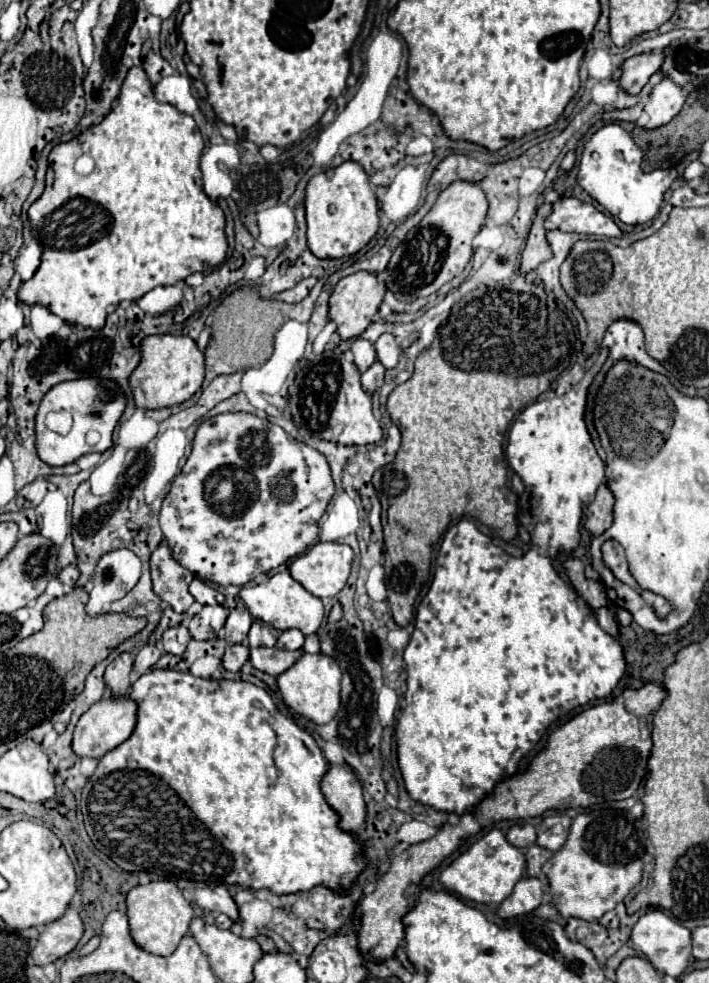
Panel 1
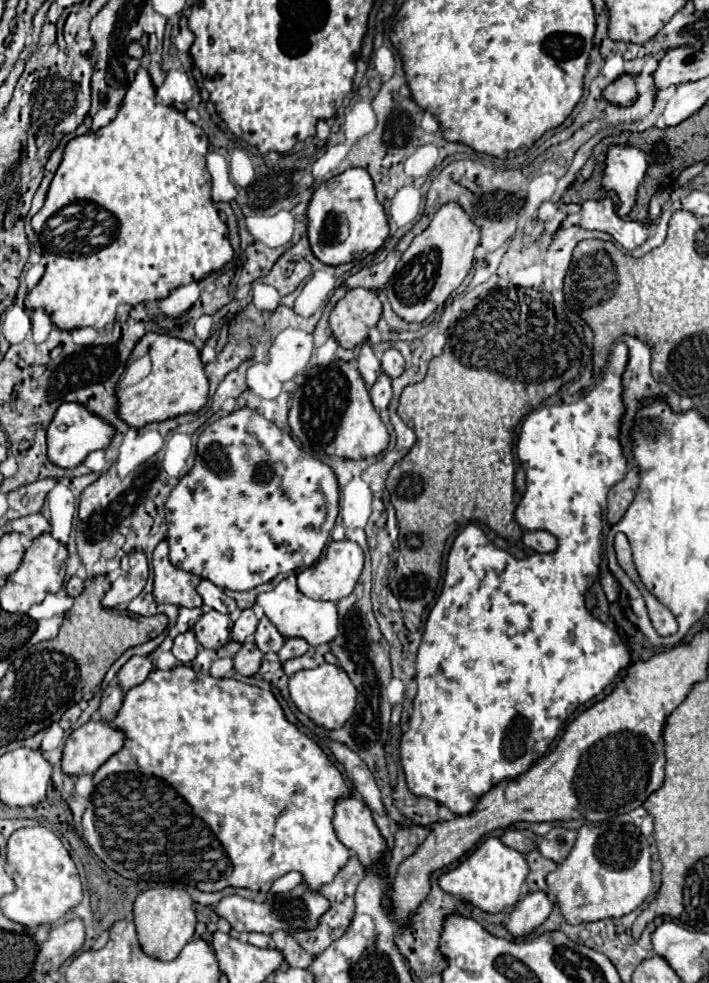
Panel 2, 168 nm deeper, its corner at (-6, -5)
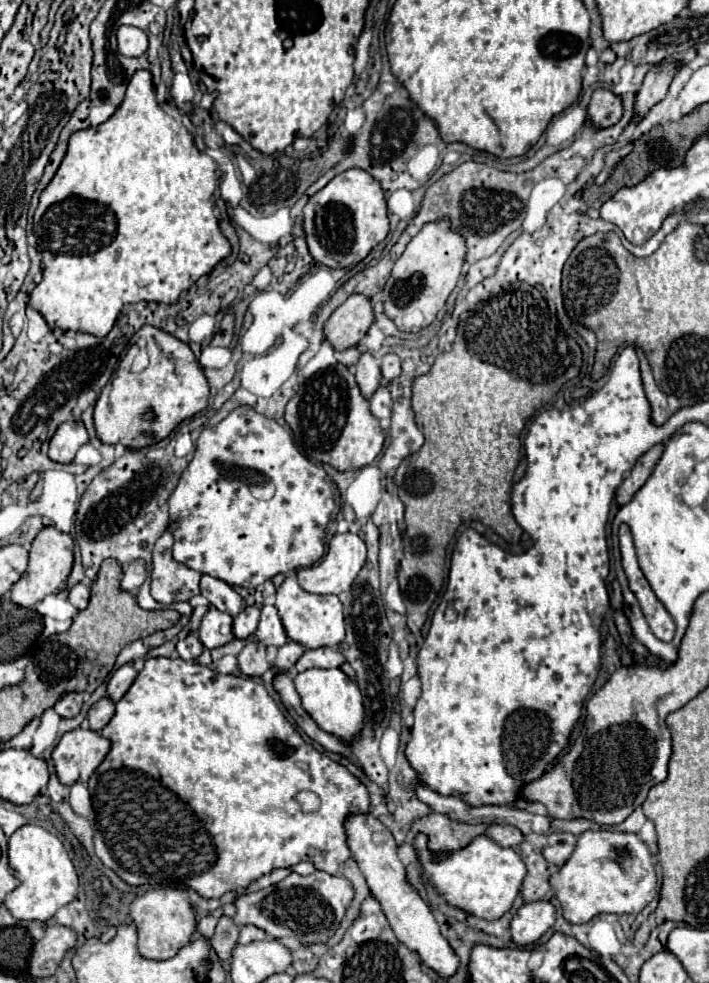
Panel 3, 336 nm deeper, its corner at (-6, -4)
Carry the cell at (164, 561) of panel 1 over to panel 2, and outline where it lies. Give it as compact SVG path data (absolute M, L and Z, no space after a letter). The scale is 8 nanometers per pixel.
M161 541L153 551L153 573L155 573L155 587L153 597L157 603L173 603L177 607L201 607L203 601L197 595L199 577L187 571L177 569L169 561L169 545Z

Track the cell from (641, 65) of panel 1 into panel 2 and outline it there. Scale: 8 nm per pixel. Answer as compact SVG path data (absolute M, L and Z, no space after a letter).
M621 75L617 81L613 81L605 91L603 99L615 103L615 105L633 105L637 101L637 87L635 87L635 75Z

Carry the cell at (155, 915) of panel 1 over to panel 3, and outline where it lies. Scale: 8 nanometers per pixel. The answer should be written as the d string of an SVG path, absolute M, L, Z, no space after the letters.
M157 888L147 890L143 896L137 896L131 902L131 918L139 930L139 952L151 960L173 958L179 948L183 948L195 932L195 914L189 904L187 890L177 888Z

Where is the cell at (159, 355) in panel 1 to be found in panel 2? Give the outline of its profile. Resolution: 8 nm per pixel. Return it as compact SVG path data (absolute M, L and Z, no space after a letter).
M147 333L137 345L131 357L143 357L143 355L151 357L153 363L153 371L149 377L145 377L143 381L139 381L137 385L131 387L119 387L117 389L117 397L119 397L119 415L127 421L129 427L143 427L147 423L153 421L165 421L171 417L177 417L181 413L197 413L205 403L207 403L207 393L209 393L209 383L205 377L205 365L199 357L199 351L195 349L193 343L177 339L177 337L169 337L169 335L157 335L157 333Z

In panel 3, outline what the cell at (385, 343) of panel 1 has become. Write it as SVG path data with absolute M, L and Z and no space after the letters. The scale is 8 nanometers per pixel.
M385 354L381 358L381 372L385 380L395 380L401 374L401 360L397 354Z

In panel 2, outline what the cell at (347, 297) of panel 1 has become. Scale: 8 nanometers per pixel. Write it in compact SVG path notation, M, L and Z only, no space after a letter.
M349 289L331 311L329 327L343 349L363 343L381 317L381 301L373 289Z

